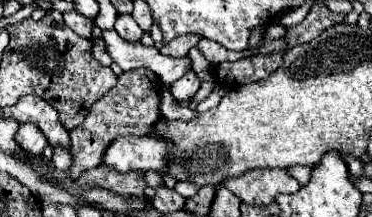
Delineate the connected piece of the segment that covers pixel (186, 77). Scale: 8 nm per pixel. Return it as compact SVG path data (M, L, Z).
M187 72L183 74L179 80L175 80L175 84L171 84L171 94L177 98L177 100L191 100L197 90L199 90L199 78L195 72Z

